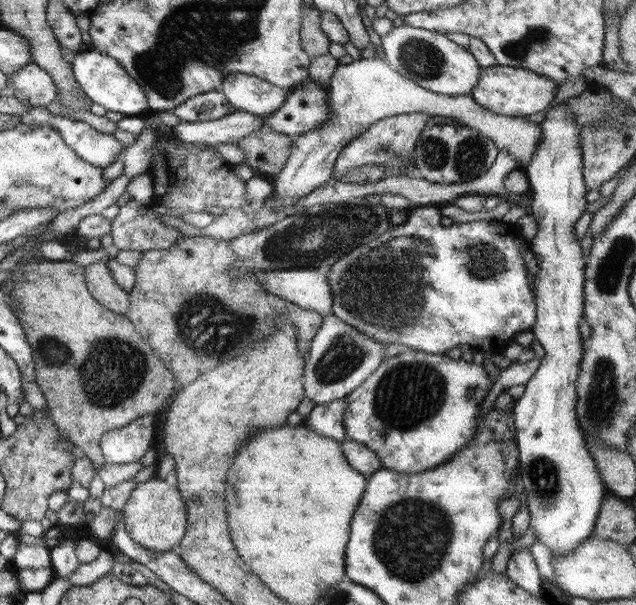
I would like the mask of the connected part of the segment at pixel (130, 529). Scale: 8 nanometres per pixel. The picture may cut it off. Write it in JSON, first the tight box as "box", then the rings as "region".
{"box":[121,477,188,552],"region":[[[156,477],[137,485],[121,513],[129,536],[137,544],[153,552],[176,550],[188,525],[188,512],[179,489]]]}

